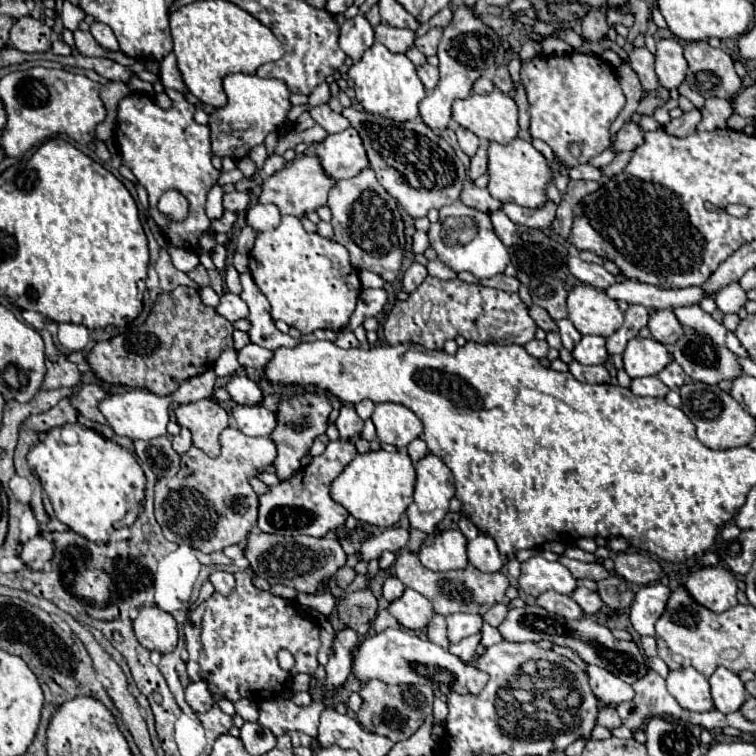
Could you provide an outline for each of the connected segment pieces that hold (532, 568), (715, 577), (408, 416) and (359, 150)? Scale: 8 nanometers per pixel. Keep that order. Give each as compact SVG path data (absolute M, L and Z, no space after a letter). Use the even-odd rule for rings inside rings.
M536 554L522 562L522 574L518 578L518 584L530 596L540 596L540 592L548 590L572 594L578 580L560 562L548 562L540 554Z
M704 566L696 572L690 572L684 586L696 602L714 612L724 612L738 604L736 578L728 568Z
M394 402L376 404L372 422L376 426L378 440L396 448L406 448L414 438L424 432L418 416L410 408Z
M346 128L338 134L328 134L316 148L322 168L334 180L352 178L368 168L368 156L362 140L354 128Z

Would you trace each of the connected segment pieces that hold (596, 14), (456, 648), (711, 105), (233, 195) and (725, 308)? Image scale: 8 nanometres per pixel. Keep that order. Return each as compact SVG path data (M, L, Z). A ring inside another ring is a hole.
M590 10L584 20L582 20L582 36L586 42L596 42L602 40L608 34L608 20L606 20L606 10Z
M478 632L478 634L474 634L474 636L464 638L464 640L458 642L458 644L452 644L448 650L452 650L452 654L458 654L458 656L464 658L464 660L472 660L472 658L474 658L474 652L476 652L476 646L480 644L480 640L482 640L482 634Z
M710 98L706 100L704 108L700 108L702 120L698 130L716 130L716 128L726 128L726 120L732 114L732 102L720 100L720 98Z
M234 190L234 192L230 192L230 194L224 196L224 208L232 210L232 212L244 212L244 210L248 210L250 202L252 202L252 192L248 192L248 190L246 192Z
M732 282L724 288L720 288L720 292L716 292L714 300L716 300L716 306L724 314L732 314L732 312L738 312L746 304L748 298L746 298L746 292L742 290L742 286L738 282Z

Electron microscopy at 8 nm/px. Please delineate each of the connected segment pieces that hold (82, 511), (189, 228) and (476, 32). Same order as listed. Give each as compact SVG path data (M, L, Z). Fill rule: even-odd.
M70 424L66 428L76 432L74 444L62 440L64 428L54 428L44 442L28 452L28 464L50 496L58 520L80 536L102 544L114 530L132 526L140 516L144 508L146 478L134 454L120 444L106 440L102 434L82 424Z
M168 90L168 96L172 98L174 106L170 110L162 110L150 96L146 94L130 94L126 98L120 100L118 106L118 126L114 132L114 138L118 142L120 148L120 156L122 156L122 164L128 166L134 176L138 178L138 182L148 190L148 198L150 198L150 214L156 220L156 224L162 228L162 232L168 236L168 242L174 248L186 248L186 250L198 250L198 240L204 232L210 230L210 218L204 212L204 202L206 202L206 194L210 192L210 188L216 184L216 180L220 178L220 170L216 170L210 162L212 158L212 146L210 146L210 128L208 126L200 126L194 122L194 110L196 106L190 104L180 92L176 90ZM164 190L178 190L182 192L188 202L190 202L190 216L184 222L170 222L166 220L158 208L156 202L160 198L160 194Z
M474 6L454 8L452 22L442 30L442 40L438 44L440 82L420 102L422 120L432 130L444 130L444 128L448 128L448 122L452 118L452 102L458 100L458 98L468 98L472 94L474 82L480 78L480 74L486 68L490 68L494 64L494 58L496 58L496 52L498 52L500 44L502 44L500 34L478 18L478 14L474 12Z

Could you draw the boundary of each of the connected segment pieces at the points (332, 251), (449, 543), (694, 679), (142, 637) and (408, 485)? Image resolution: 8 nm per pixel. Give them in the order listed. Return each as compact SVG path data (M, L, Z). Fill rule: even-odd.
M282 216L282 222L272 232L258 232L250 252L250 274L272 306L272 318L284 320L302 334L312 334L318 328L342 330L360 294L358 270L352 268L348 250L318 232L310 234L302 228L300 218Z
M444 530L432 544L422 544L418 552L420 562L430 570L454 570L468 564L466 558L466 538L460 530Z
M686 666L680 670L672 670L666 682L668 692L678 700L682 708L690 712L708 712L714 708L708 678L696 672L696 668Z
M154 604L140 608L138 618L134 620L134 632L144 648L162 654L172 652L178 644L178 626L174 616Z
M366 452L358 454L330 484L332 500L342 504L358 522L390 528L412 502L416 472L406 452Z

